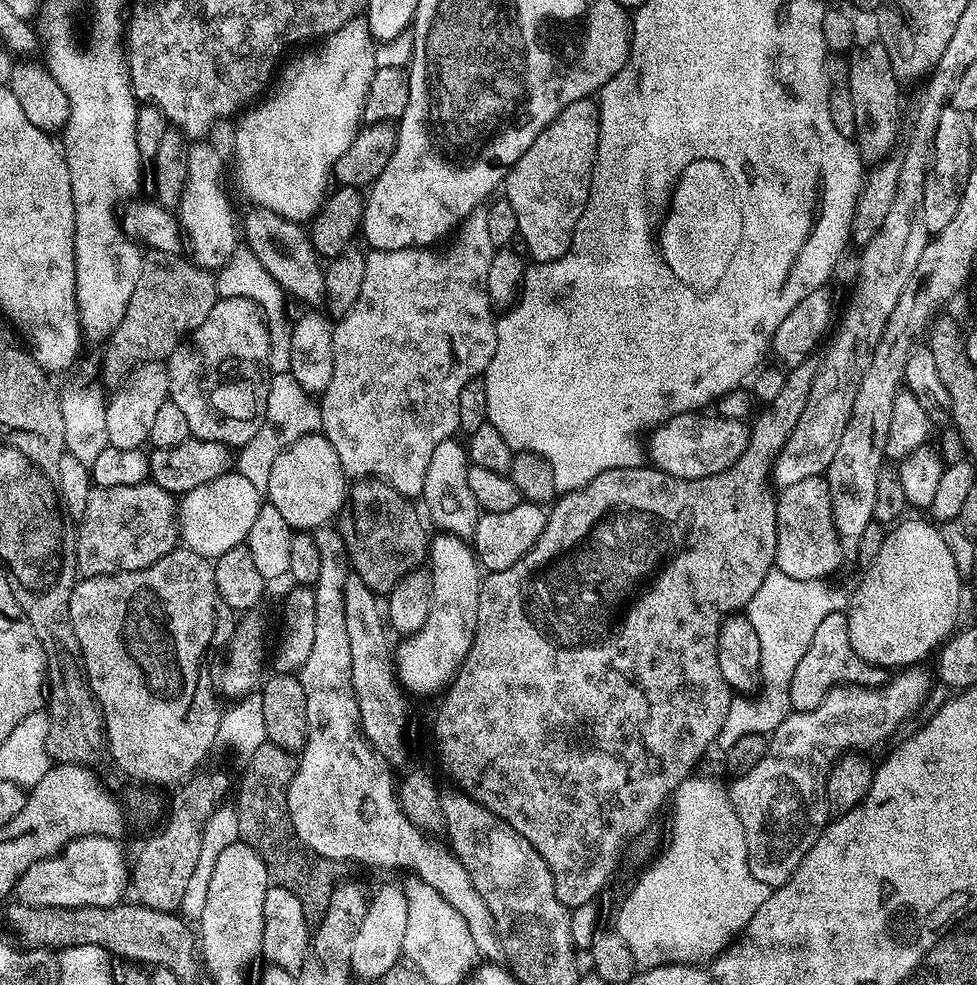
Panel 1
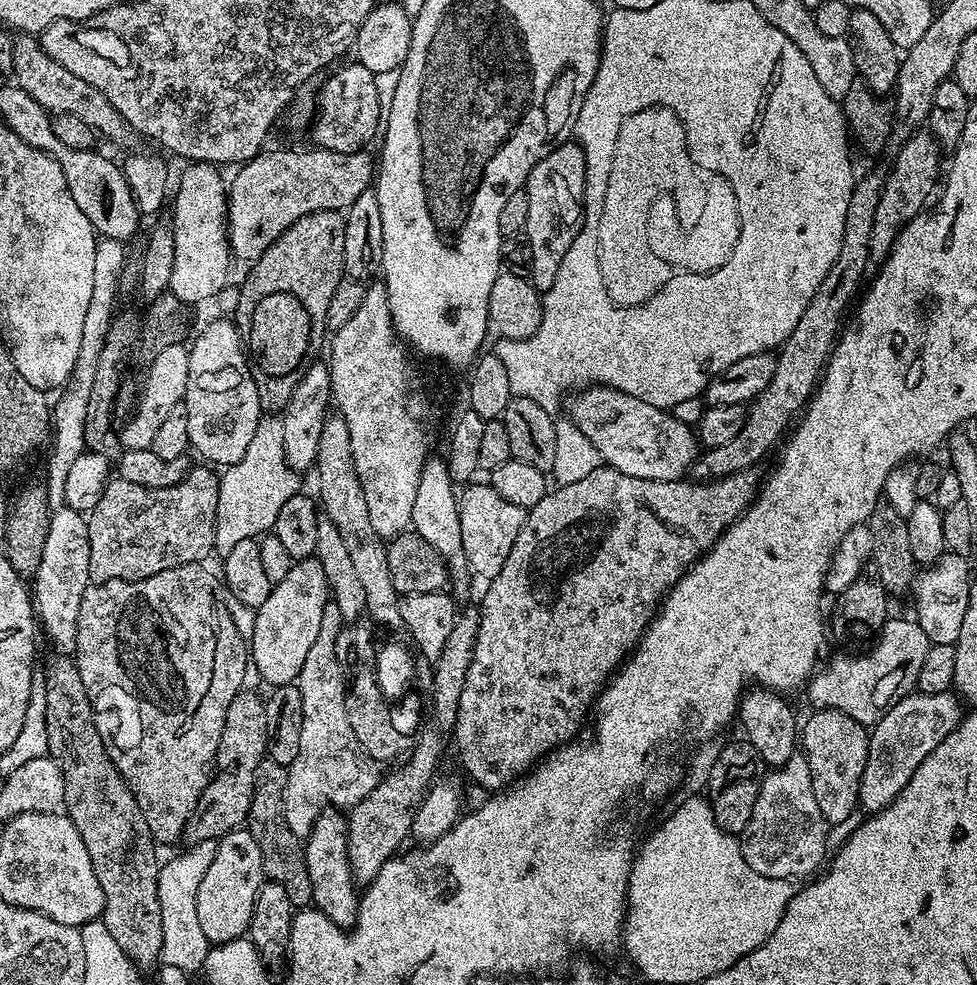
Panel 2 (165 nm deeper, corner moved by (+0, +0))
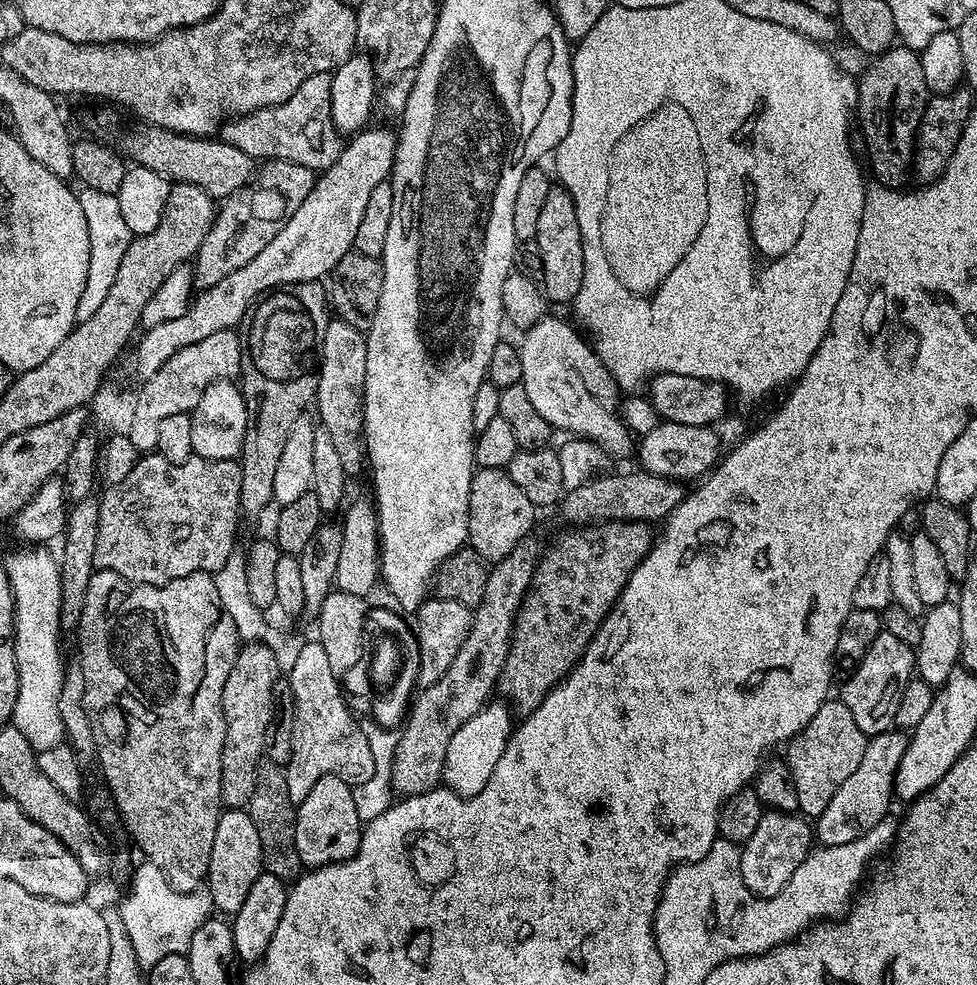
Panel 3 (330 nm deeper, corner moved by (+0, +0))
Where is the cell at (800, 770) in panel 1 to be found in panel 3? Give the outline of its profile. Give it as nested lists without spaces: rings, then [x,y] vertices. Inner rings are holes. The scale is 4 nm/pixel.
[[[765,811],[758,822],[758,830],[740,848],[742,882],[762,900],[770,899],[790,882],[794,870],[806,857],[814,844],[814,832],[803,815],[790,812]]]

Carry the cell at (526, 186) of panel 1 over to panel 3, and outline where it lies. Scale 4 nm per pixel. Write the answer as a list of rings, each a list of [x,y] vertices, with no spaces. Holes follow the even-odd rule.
[[[553,186],[546,194],[546,202],[542,205],[542,214],[538,218],[535,242],[538,250],[542,250],[542,270],[544,271],[542,291],[544,296],[553,305],[554,303],[571,305],[576,299],[578,290],[582,290],[584,263],[582,262],[582,234],[578,230],[578,218],[574,214],[574,202],[564,188]]]

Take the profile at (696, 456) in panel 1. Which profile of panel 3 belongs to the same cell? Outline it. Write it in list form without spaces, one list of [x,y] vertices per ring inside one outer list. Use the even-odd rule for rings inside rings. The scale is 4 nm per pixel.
[[[552,314],[545,315],[535,325],[523,333],[524,341],[519,341],[520,357],[522,358],[522,378],[520,383],[530,398],[530,403],[553,429],[570,432],[576,438],[583,438],[597,444],[612,458],[633,455],[634,436],[628,431],[620,415],[622,391],[617,377],[610,374],[610,370],[600,360],[595,347],[587,339],[583,340],[570,325]]]

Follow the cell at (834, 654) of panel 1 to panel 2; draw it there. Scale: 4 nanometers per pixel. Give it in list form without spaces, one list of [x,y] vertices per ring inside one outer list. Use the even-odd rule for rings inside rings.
[[[888,619],[872,646],[865,656],[834,657],[809,679],[806,693],[813,709],[842,710],[842,714],[850,714],[850,718],[859,724],[871,726],[916,688],[916,679],[922,670],[922,661],[926,658],[930,641],[926,630],[922,630],[915,619]]]

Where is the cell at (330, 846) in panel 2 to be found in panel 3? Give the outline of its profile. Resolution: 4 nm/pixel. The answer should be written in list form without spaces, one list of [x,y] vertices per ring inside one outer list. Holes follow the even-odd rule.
[[[323,776],[314,782],[310,794],[302,798],[302,802],[296,810],[296,829],[294,830],[294,842],[298,846],[298,858],[305,869],[325,868],[327,864],[341,864],[343,860],[349,860],[356,856],[360,848],[360,833],[362,823],[358,818],[357,807],[354,806],[353,785],[347,784],[337,776]]]

